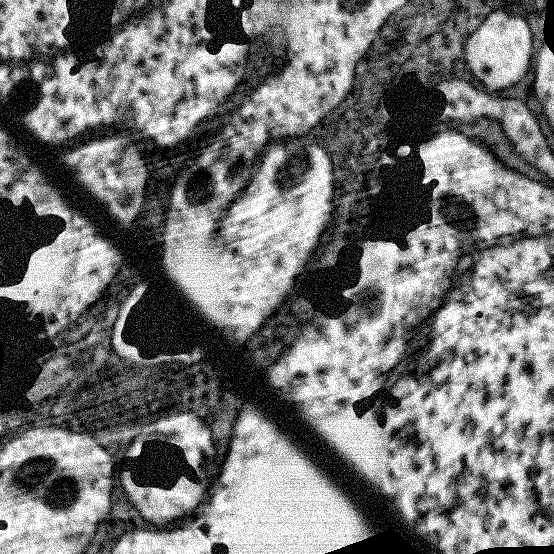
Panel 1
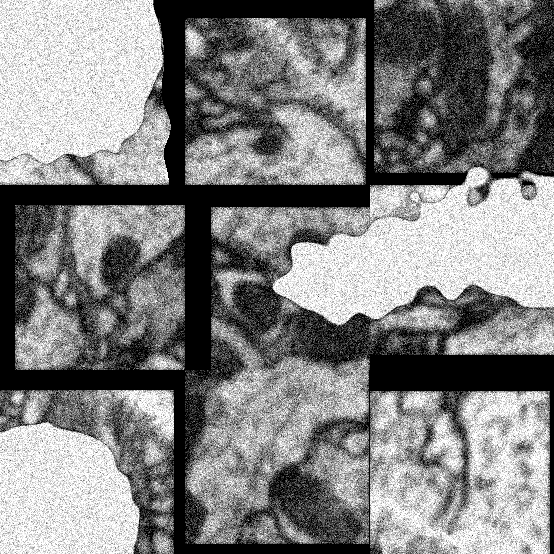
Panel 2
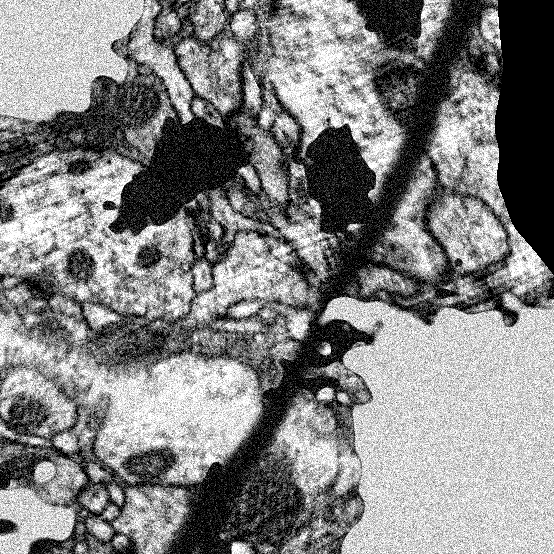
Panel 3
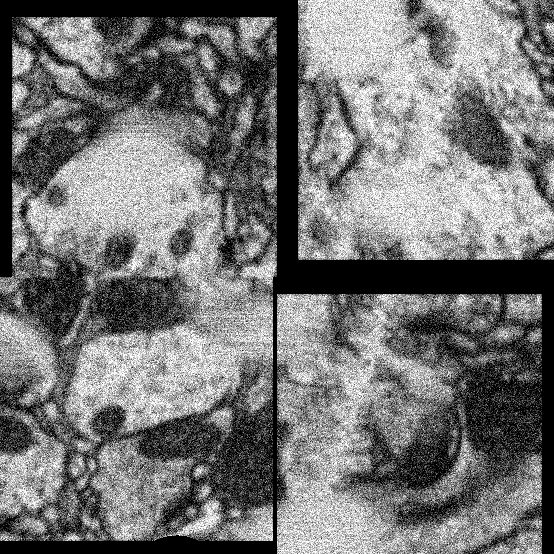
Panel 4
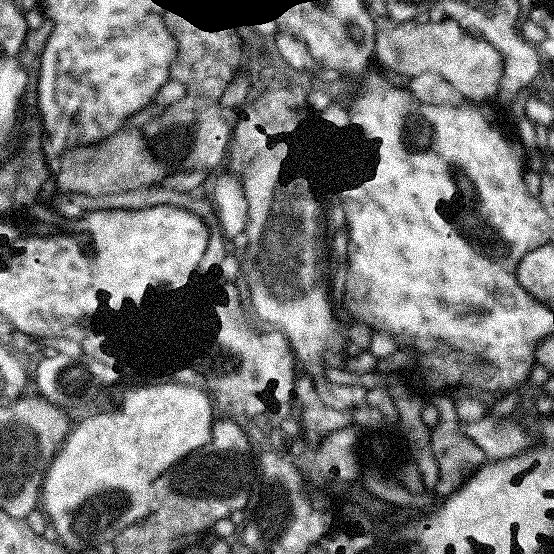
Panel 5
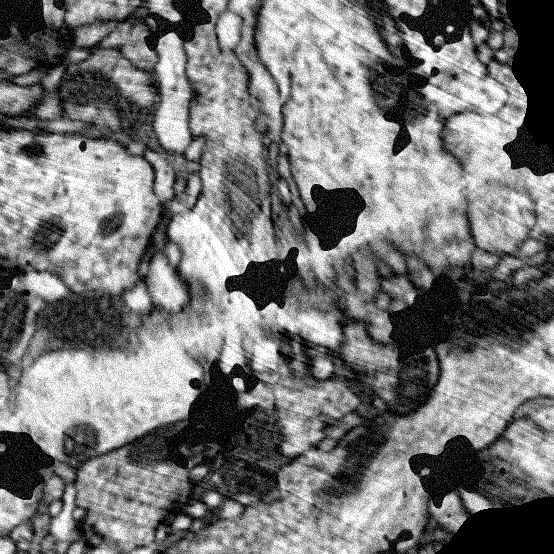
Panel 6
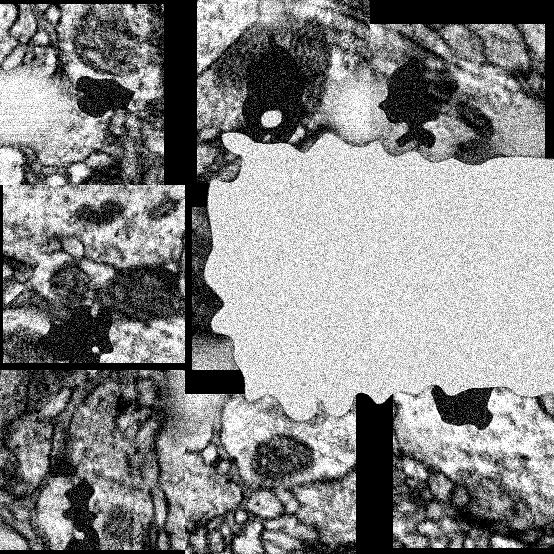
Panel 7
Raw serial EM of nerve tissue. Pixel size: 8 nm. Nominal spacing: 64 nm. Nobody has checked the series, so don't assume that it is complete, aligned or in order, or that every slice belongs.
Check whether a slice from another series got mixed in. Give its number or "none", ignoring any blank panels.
1

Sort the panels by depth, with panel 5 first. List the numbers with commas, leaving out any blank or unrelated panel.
5, 7, 2, 6, 4, 3

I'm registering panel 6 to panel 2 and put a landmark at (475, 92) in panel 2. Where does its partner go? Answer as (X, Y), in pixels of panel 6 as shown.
(262, 472)

